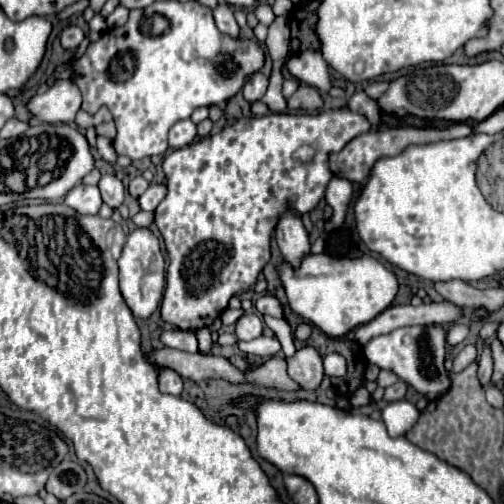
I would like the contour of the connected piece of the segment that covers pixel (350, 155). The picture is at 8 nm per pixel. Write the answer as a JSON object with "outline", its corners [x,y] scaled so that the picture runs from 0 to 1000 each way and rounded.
{"outline":[[[895,246],[879,258],[867,254],[772,254],[772,258],[732,258],[724,266],[712,266],[708,274],[700,274],[677,302],[657,306],[653,313],[653,333],[661,337],[665,349],[696,357],[696,361],[724,361],[732,349],[736,329],[744,325],[748,313],[760,310],[788,310],[796,298],[804,298],[815,286],[851,286],[851,282],[867,282],[867,278],[895,278],[895,274],[923,274],[931,266],[938,266],[942,250],[931,246]]]}

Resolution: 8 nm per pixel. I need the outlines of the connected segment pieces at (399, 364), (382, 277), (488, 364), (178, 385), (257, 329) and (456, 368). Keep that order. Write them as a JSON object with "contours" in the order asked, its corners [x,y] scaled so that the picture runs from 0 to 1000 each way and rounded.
{"contours":[[[[804,647],[772,663],[748,667],[724,683],[724,706],[756,734],[784,738],[796,754],[819,766],[847,790],[867,790],[891,770],[895,754],[883,738],[883,655],[875,647]]],[[[613,504],[593,536],[577,536],[562,524],[558,556],[581,619],[661,671],[685,667],[692,655],[736,639],[776,607],[780,587],[788,587],[792,575],[784,544],[736,508],[696,516],[657,512],[649,504]]],[[[962,690],[962,694],[958,694],[958,702],[950,706],[950,738],[946,738],[950,758],[954,758],[954,766],[958,766],[958,770],[966,770],[966,766],[970,766],[970,758],[974,758],[974,742],[978,742],[974,694],[970,694],[970,690]]],[[[323,734],[315,742],[315,770],[319,778],[355,786],[363,778],[363,750],[347,734]]],[[[482,623],[466,643],[466,663],[474,675],[502,675],[518,667],[522,635],[510,623]]],[[[927,683],[899,714],[899,738],[915,738],[919,730],[927,730],[938,714],[946,710],[946,690],[938,683]]]]}

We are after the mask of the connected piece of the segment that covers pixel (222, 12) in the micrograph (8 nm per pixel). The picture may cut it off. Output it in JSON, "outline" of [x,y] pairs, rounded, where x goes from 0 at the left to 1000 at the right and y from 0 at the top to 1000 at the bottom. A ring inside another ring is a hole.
{"outline":[[[435,4],[427,16],[423,16],[423,36],[427,36],[427,48],[431,56],[442,63],[442,67],[454,67],[454,71],[474,71],[474,52],[462,36],[462,20],[454,8],[446,4]]]}

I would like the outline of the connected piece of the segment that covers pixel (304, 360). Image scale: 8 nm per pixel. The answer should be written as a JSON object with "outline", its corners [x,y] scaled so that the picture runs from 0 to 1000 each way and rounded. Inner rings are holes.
{"outline":[[[605,687],[589,694],[577,710],[569,710],[569,742],[605,774],[633,770],[645,734],[641,734],[641,706],[629,690]]]}

